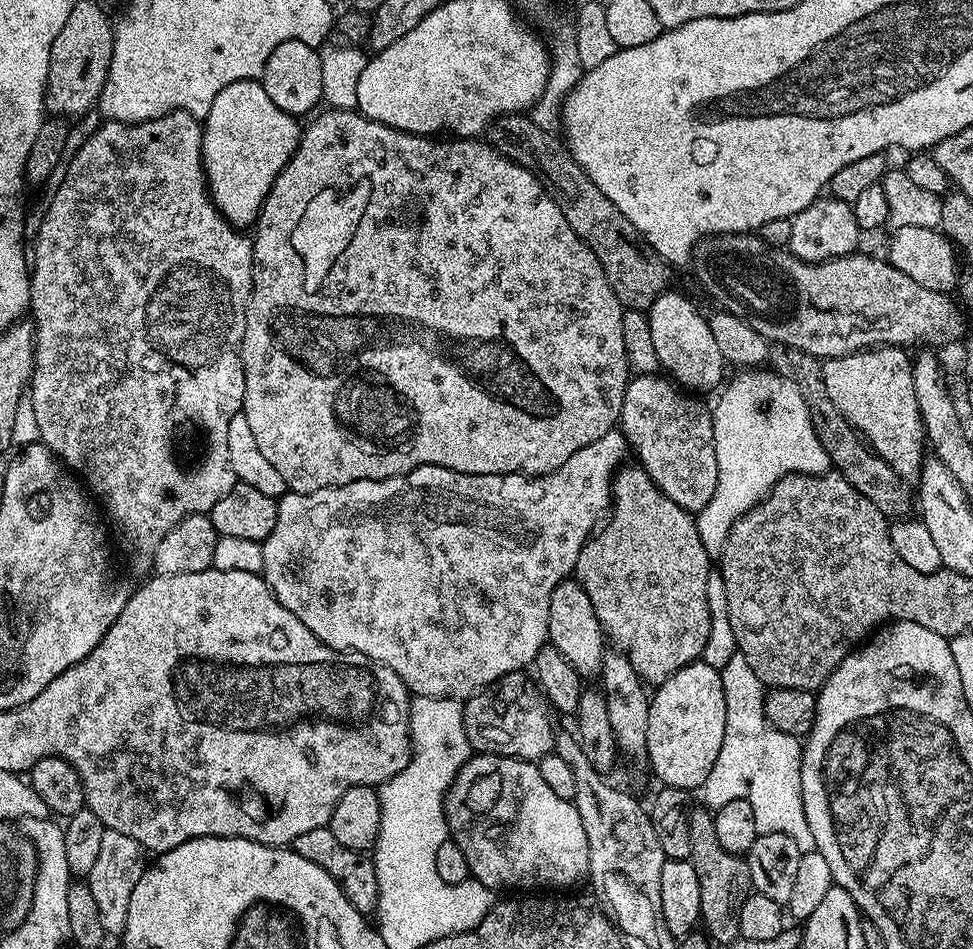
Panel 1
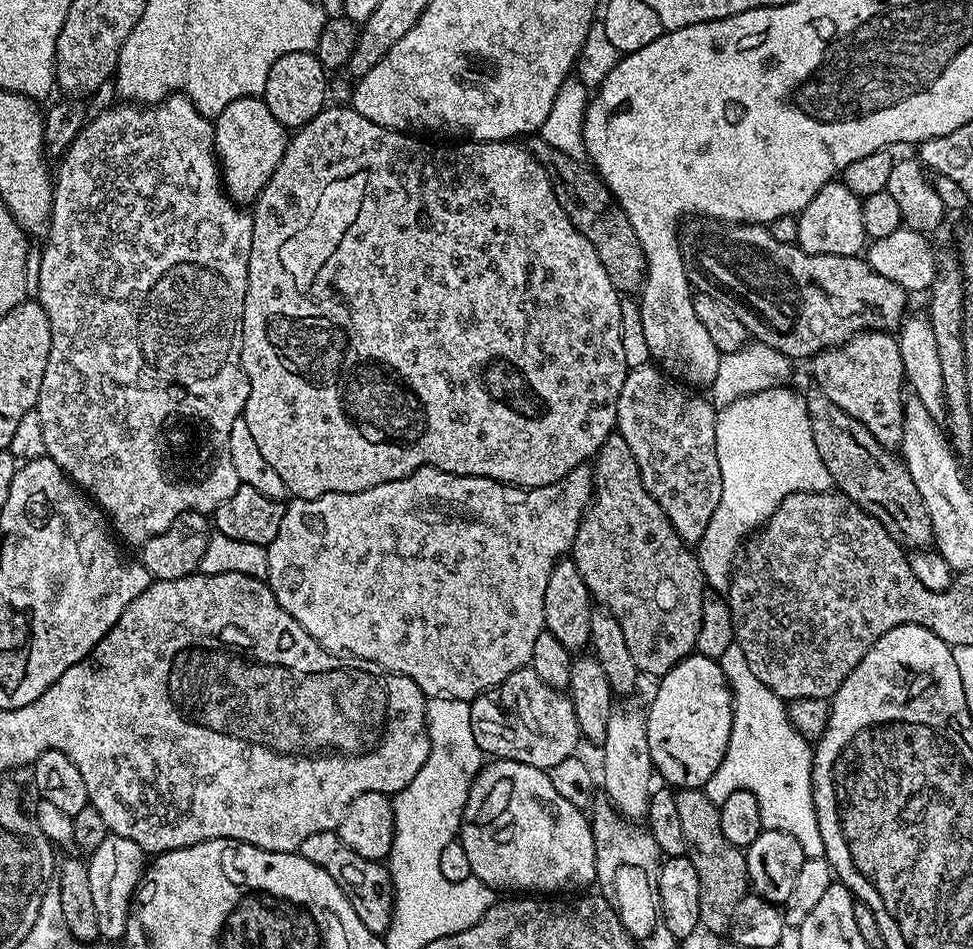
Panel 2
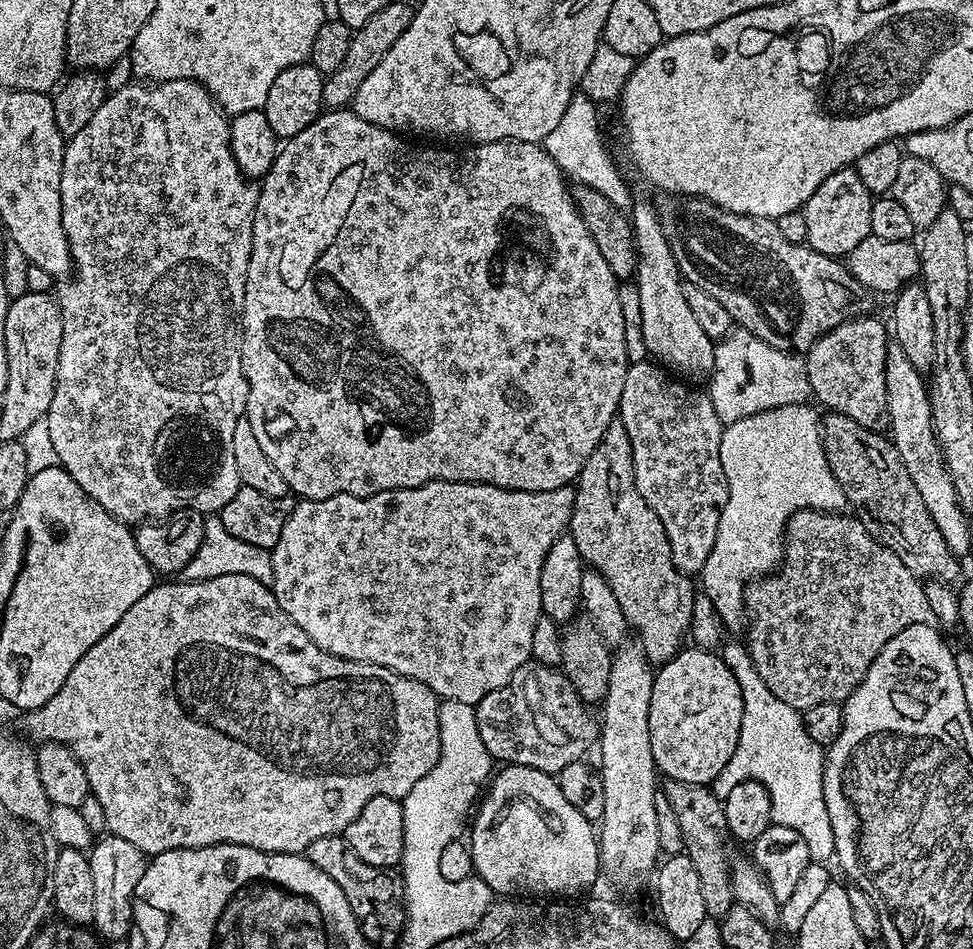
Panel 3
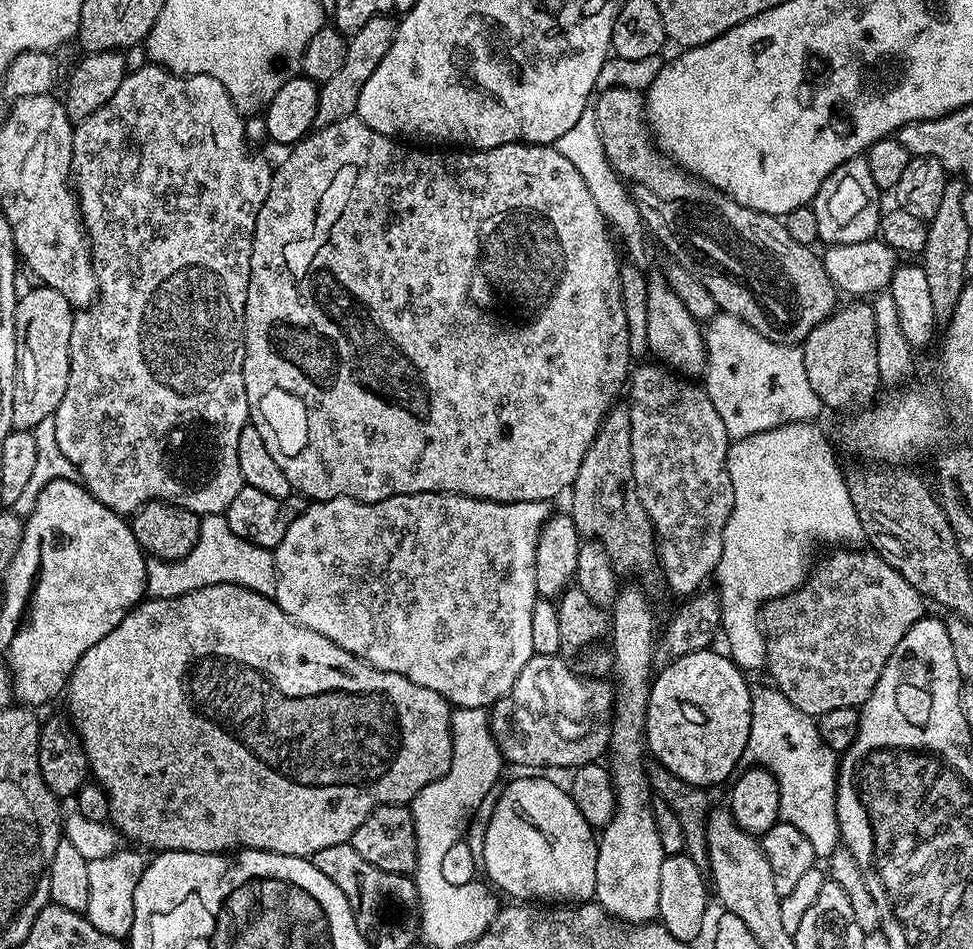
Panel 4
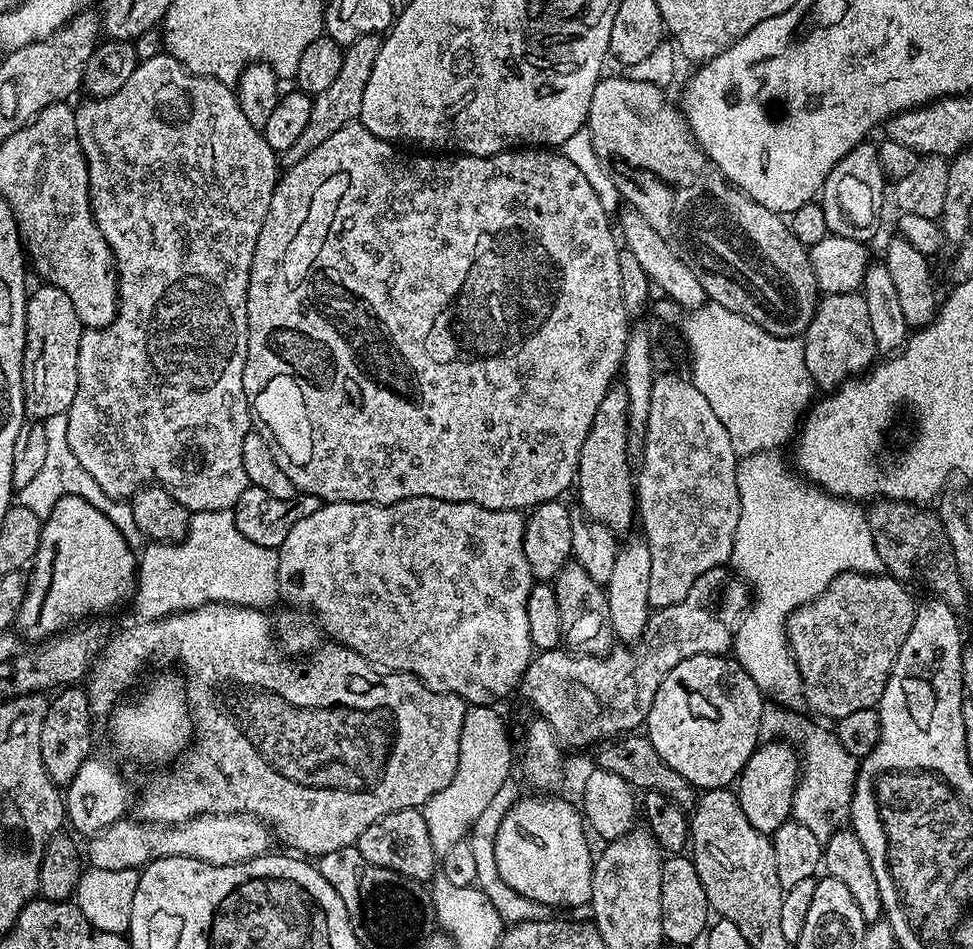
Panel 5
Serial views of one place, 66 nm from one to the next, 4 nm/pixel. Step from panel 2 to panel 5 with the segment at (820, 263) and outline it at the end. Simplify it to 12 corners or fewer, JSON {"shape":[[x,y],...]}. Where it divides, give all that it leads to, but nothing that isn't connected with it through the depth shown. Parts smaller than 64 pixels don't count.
{"shape":[[605,75],[586,125],[711,303],[803,337],[808,248],[729,184],[663,87]]}

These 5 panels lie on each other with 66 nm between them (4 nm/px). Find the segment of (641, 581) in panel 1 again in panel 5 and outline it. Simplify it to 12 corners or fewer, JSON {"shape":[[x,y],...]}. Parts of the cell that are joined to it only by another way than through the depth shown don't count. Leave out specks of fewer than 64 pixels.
{"shape":[[630,394],[602,398],[575,487],[591,519],[623,534],[638,516]]}

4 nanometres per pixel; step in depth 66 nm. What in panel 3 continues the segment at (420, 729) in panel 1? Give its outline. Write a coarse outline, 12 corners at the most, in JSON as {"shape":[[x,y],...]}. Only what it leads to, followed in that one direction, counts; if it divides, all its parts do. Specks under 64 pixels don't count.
{"shape":[[440,700],[434,770],[402,797],[404,909],[494,772],[473,705]]}

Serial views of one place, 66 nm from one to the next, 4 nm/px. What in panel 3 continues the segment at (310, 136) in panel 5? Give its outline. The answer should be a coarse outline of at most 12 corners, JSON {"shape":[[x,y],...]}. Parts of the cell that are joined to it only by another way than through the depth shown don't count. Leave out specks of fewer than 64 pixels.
{"shape":[[389,2],[353,31],[324,81],[325,109],[344,110],[410,26],[413,5]]}

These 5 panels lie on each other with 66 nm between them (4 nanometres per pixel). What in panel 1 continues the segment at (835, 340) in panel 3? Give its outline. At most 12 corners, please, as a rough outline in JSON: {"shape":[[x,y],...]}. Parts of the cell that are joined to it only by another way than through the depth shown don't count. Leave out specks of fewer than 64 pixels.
{"shape":[[877,346],[823,361],[831,401],[904,482],[924,424],[913,357]]}

